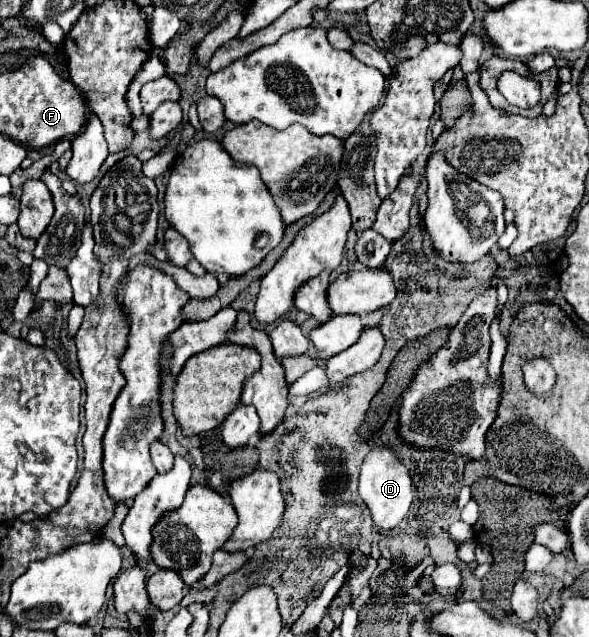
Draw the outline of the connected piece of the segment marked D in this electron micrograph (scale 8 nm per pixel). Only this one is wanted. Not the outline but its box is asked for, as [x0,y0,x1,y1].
[359,447,413,533]

